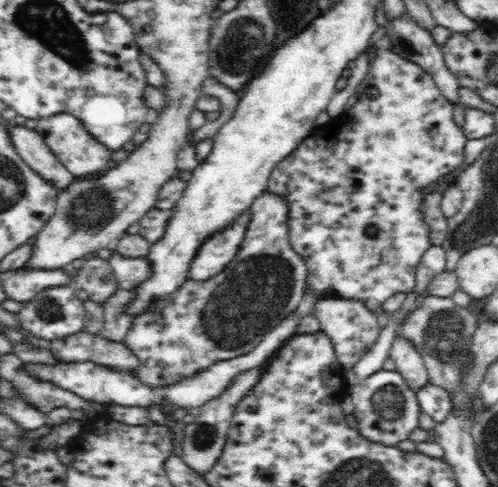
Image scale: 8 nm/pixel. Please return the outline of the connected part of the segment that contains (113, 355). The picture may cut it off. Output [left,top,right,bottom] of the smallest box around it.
[50,330,139,372]

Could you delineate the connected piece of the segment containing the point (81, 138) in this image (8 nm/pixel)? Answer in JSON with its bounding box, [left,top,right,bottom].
[35,113,113,178]

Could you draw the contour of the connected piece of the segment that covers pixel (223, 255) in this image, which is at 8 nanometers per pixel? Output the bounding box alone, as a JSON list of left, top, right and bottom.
[187,209,250,280]

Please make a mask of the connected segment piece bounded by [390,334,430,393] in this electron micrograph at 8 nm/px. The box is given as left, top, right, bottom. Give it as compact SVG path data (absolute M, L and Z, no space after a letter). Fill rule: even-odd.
M396 334L390 348L390 357L394 359L395 371L403 376L406 384L414 392L417 393L430 381L422 357L409 340Z

